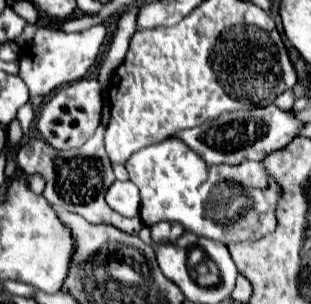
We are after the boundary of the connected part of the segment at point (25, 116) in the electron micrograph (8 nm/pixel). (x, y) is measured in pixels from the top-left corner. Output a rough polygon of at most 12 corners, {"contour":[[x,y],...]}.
{"contour":[[22,106],[18,110],[18,122],[26,134],[32,120],[32,106]]}

